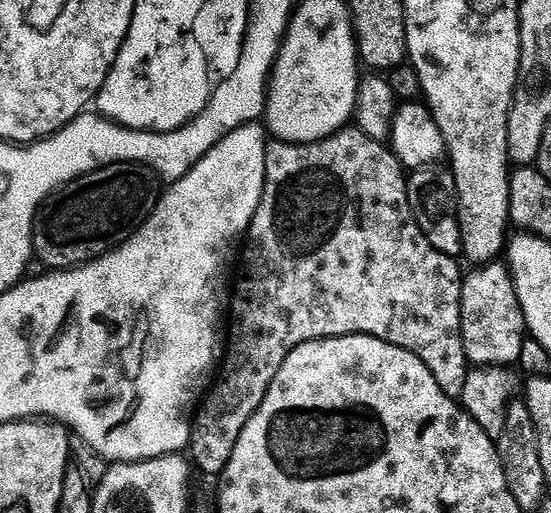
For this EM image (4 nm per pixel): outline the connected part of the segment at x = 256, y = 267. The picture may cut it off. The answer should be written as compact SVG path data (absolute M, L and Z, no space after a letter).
M357 127L340 129L331 137L326 137L323 141L315 141L311 145L294 145L288 141L276 140L272 140L268 144L265 187L261 195L261 203L253 215L253 223L247 229L245 248L241 253L243 274L240 275L236 285L234 282L235 298L232 301L230 298L229 301L231 342L228 345L226 342L225 356L222 358L221 372L218 374L217 380L210 386L205 400L198 406L193 417L189 457L197 469L199 467L203 472L208 473L212 479L223 474L233 455L233 447L237 447L237 439L241 435L245 423L249 423L251 416L261 407L273 379L277 379L277 371L281 371L287 356L297 347L310 341L321 341L324 337L348 337L360 333L366 337L376 337L385 343L396 345L398 349L404 349L417 355L417 359L421 359L421 363L425 363L425 367L429 367L429 371L433 371L433 379L437 379L441 391L445 391L445 395L456 399L462 398L469 372L469 362L463 346L463 320L461 319L465 273L464 270L459 270L460 262L456 258L437 251L437 247L433 247L433 243L429 243L429 239L425 239L425 231L421 231L421 227L417 227L417 219L413 219L413 211L409 207L407 179L408 174L405 172L405 167L394 152L384 142L373 140Z

